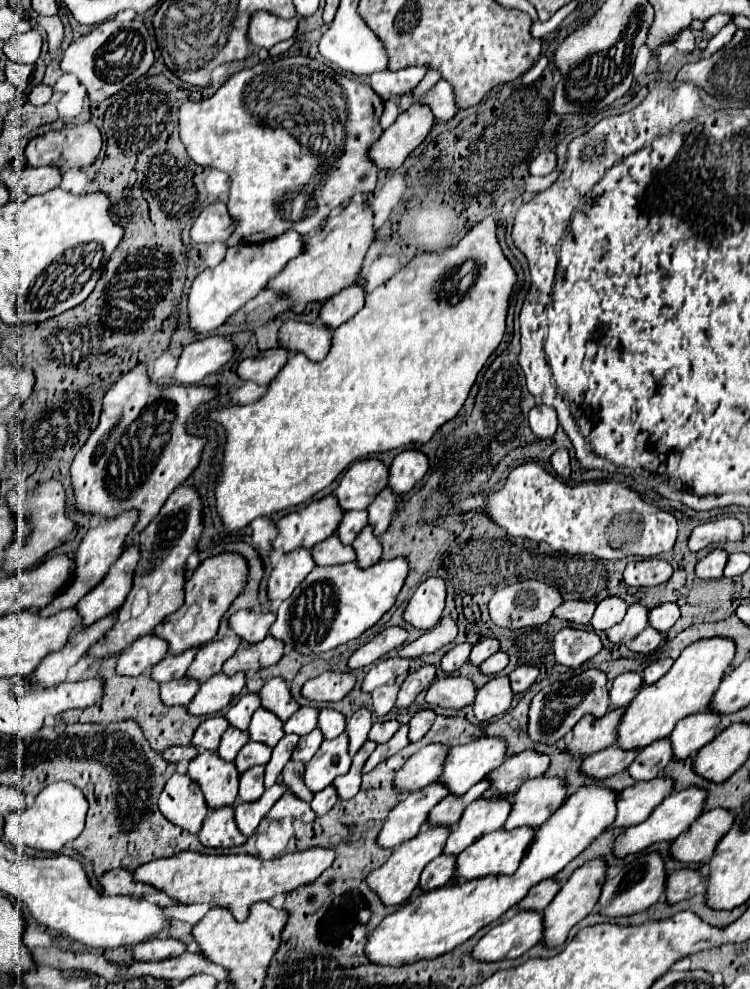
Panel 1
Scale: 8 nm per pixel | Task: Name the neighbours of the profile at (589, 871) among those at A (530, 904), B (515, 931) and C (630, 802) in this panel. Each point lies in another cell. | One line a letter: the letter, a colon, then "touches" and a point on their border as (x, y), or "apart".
A: touches (551, 900)
B: touches (542, 928)
C: apart

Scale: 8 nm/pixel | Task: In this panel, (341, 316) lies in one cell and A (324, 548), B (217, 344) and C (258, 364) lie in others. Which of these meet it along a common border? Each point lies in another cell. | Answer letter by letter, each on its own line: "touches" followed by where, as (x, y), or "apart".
A: apart
B: apart
C: apart

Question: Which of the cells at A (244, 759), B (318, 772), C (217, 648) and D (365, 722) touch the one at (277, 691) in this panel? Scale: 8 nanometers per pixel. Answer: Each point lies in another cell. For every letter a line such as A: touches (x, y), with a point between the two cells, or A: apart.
A: apart
B: apart
C: apart
D: apart

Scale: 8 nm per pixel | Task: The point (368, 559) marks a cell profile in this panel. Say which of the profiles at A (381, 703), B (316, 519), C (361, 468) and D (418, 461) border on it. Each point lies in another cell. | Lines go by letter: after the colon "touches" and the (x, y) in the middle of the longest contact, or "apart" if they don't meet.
A: apart
B: apart
C: apart
D: apart

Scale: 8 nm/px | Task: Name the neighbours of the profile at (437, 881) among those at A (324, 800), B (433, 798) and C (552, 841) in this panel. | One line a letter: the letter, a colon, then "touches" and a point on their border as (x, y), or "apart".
A: apart
B: apart
C: touches (436, 889)

